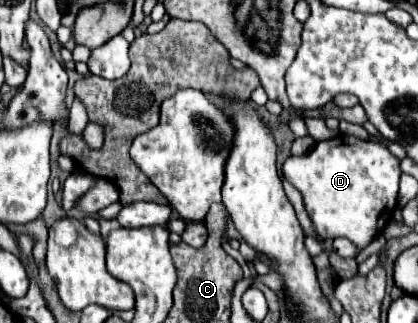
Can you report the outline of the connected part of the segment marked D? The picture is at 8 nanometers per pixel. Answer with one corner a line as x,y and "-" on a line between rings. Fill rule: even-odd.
339,134
333,140
317,142
305,156
287,158
283,176
301,192
313,230
321,240
343,236
363,250
383,232
397,208
401,176
399,158
395,158
381,142

